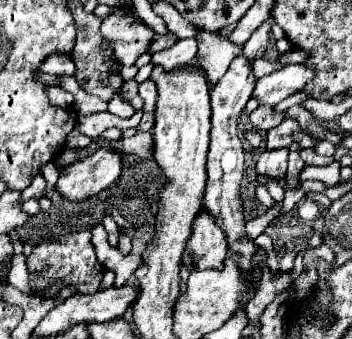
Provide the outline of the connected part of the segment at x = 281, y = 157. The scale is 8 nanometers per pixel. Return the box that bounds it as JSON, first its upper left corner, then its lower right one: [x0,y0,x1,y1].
[257,149,289,179]

